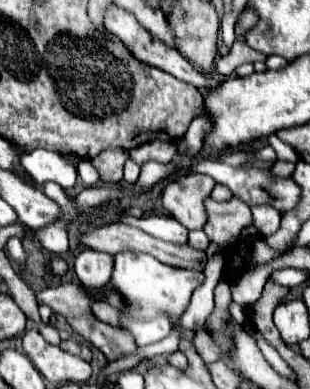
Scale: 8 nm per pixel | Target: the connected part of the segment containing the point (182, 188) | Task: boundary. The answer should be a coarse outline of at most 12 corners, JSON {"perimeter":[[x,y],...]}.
{"perimeter":[[181,176],[163,188],[163,208],[189,230],[203,228],[215,180]]}

